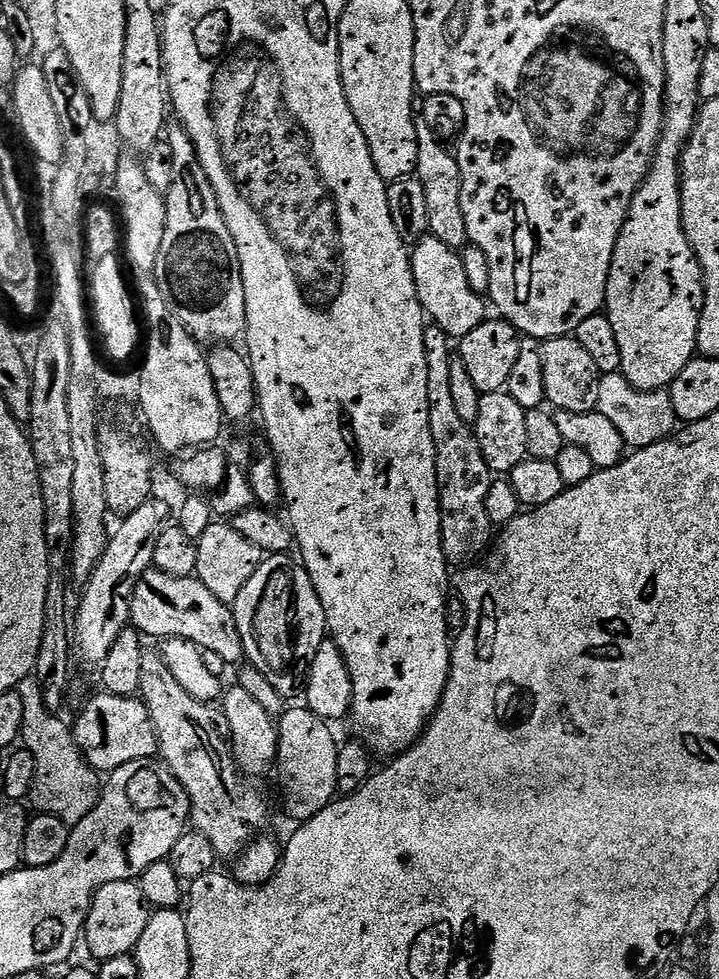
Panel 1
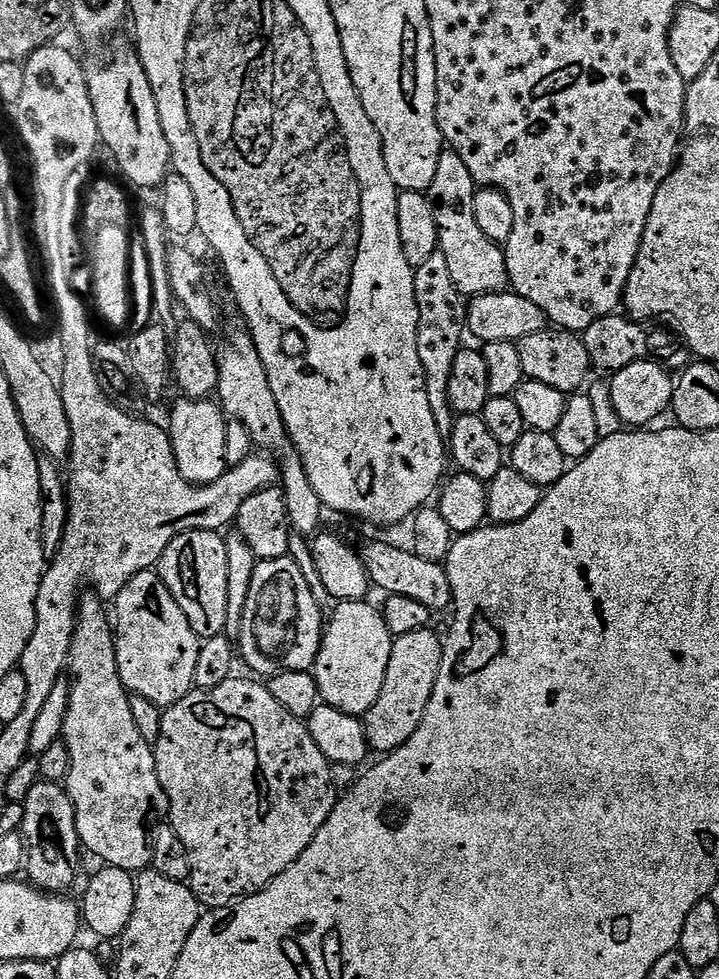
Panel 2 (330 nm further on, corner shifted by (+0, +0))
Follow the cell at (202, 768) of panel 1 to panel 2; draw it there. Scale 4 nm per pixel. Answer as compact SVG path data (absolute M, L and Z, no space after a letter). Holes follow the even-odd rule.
M231 678L222 682L221 685L214 686L213 689L194 690L186 698L182 698L182 702L167 708L162 718L162 734L158 734L158 742L154 746L158 782L162 782L164 793L168 799L166 816L172 829L178 834L178 838L182 838L182 843L186 845L186 854L190 854L192 893L208 910L228 908L236 901L260 892L274 878L278 878L278 874L285 872L302 854L302 850L306 850L306 846L310 846L310 842L314 842L314 834L318 834L318 830L322 830L326 818L330 818L338 799L336 784L332 781L333 765L328 763L326 754L322 754L322 750L318 750L314 738L310 738L307 723L294 718L294 714L290 714L290 710L283 708L274 699L274 694L270 694L267 683L256 678L251 679Z

